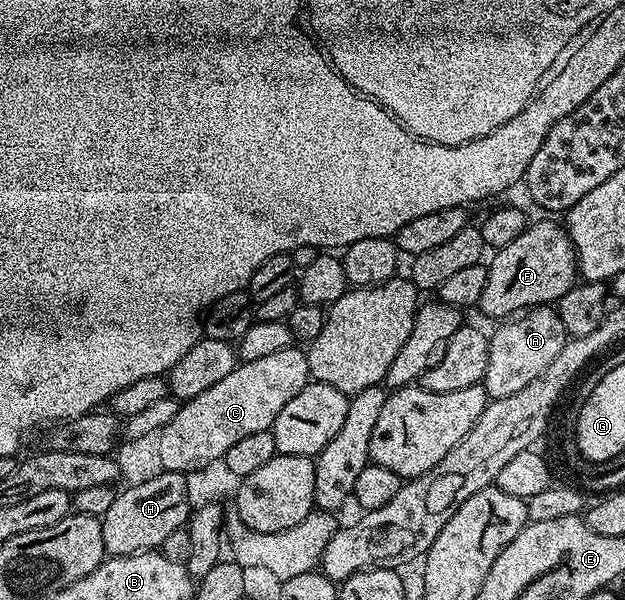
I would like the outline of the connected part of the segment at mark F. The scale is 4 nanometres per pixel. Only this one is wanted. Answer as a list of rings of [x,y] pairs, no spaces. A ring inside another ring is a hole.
[[[537,222],[526,225],[525,231],[511,244],[496,251],[488,259],[487,284],[483,284],[479,310],[489,318],[505,320],[526,310],[555,304],[578,281],[577,254],[564,225]]]

